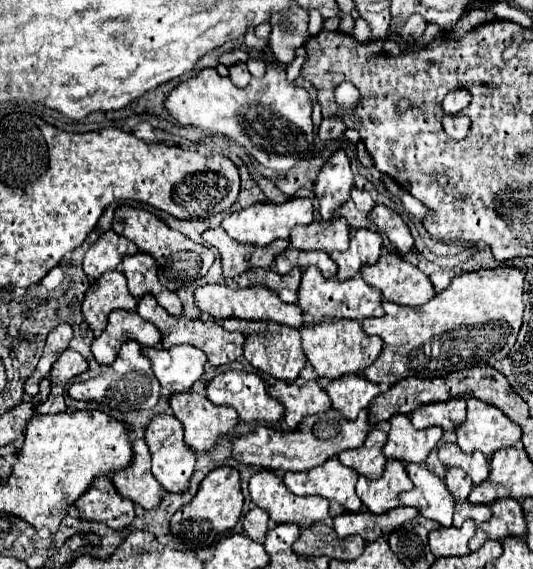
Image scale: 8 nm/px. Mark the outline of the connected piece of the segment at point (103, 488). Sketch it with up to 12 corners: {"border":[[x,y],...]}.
{"border":[[108,476],[96,478],[74,502],[82,520],[122,530],[134,520],[134,502]]}

